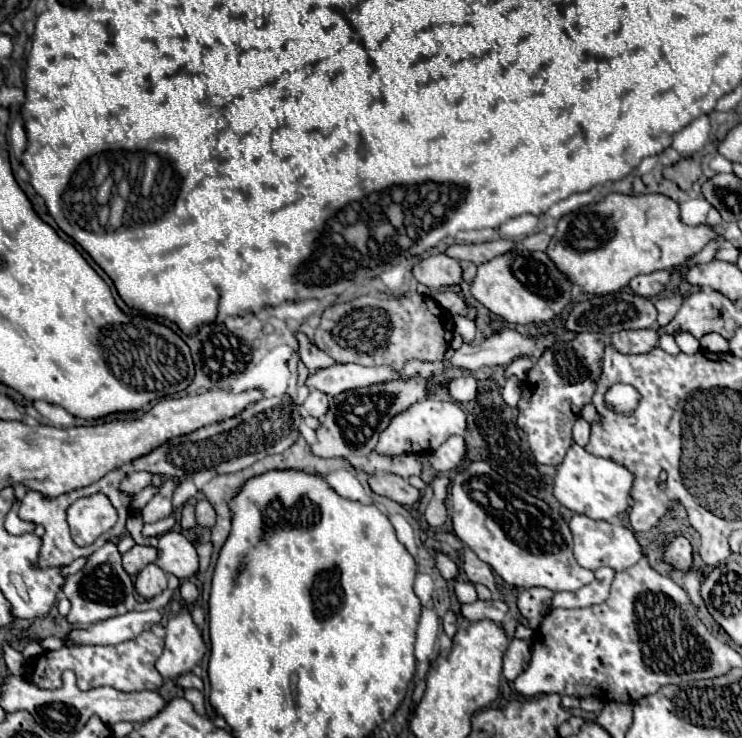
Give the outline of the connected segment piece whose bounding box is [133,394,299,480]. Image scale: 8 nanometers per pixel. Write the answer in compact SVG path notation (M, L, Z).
M285 394L281 398L263 398L259 402L249 404L235 418L217 422L193 434L179 436L165 442L163 446L155 448L151 454L137 458L133 462L133 468L175 478L175 480L191 478L195 472L201 472L201 470L213 470L213 474L231 474L251 466L261 456L285 452L289 446L293 446L293 442L297 442L297 438L299 438L299 432L297 428L293 428L291 396Z

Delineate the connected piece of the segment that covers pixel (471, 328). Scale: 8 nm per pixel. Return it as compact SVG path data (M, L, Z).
M455 316L453 326L455 326L455 332L463 336L463 342L467 342L467 344L473 342L473 338L475 338L475 322L473 320L467 320L463 316Z

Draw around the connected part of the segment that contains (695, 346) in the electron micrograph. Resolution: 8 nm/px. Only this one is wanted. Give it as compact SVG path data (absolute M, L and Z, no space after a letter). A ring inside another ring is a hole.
M689 332L675 334L675 342L679 344L679 348L681 348L685 354L697 354L697 350L701 350L699 340L697 340L697 338L693 338Z

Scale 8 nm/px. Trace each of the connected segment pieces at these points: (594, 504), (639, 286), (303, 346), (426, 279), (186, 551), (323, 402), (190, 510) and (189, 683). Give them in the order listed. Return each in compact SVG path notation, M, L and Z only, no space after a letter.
M573 444L567 450L567 456L561 462L561 466L557 466L553 494L571 512L585 514L593 520L609 520L625 514L625 510L631 504L631 488L633 488L633 472L629 472L625 466L609 458L593 456L581 446Z
M659 270L659 272L635 276L631 280L631 290L635 294L639 294L639 296L651 298L651 296L657 296L659 292L663 292L667 282L669 282L669 272L667 270Z
M299 332L297 340L299 340L299 356L301 356L303 364L309 370L321 370L325 366L333 366L335 364L335 360L329 358L329 354L323 354L315 344L311 344L305 334Z
M437 254L437 256L429 256L421 260L413 268L413 274L421 284L433 290L437 290L439 286L463 284L463 270L459 266L459 260L449 258L447 254Z
M171 530L159 536L157 552L157 566L167 574L177 576L179 580L193 578L199 572L197 550L181 532Z
M311 390L309 398L305 400L305 410L315 416L315 418L325 418L327 410L329 410L329 396L327 394L321 394L319 390Z
M185 504L181 510L181 528L183 530L193 530L197 526L195 522L195 506L193 504Z
M189 672L189 674L183 674L183 676L177 680L177 686L179 686L179 688L183 688L183 690L189 690L193 688L203 691L204 689L203 681L200 678L197 678L193 672Z

